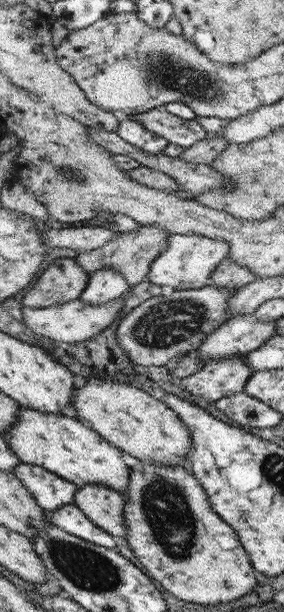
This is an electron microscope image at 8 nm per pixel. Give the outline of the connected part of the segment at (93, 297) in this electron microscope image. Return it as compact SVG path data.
M106 267L89 275L89 285L83 290L81 300L89 305L107 303L122 297L129 287L123 275L112 267Z

